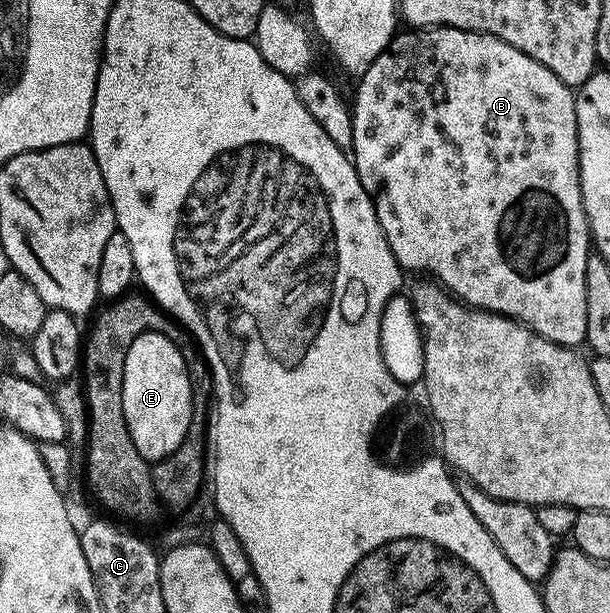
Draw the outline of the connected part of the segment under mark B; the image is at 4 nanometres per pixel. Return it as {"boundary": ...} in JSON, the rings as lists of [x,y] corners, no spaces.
{"boundary":[[[433,27],[430,29],[407,29],[407,32],[396,34],[390,45],[378,55],[369,65],[369,69],[364,75],[358,76],[359,88],[355,91],[353,98],[353,162],[355,172],[361,181],[361,185],[367,190],[375,204],[375,216],[381,225],[383,235],[387,239],[389,249],[393,257],[398,261],[400,268],[404,272],[424,271],[424,276],[438,281],[446,287],[460,303],[466,303],[468,307],[478,307],[480,311],[496,311],[499,315],[504,315],[510,319],[518,319],[529,329],[533,329],[541,337],[553,341],[562,347],[578,348],[585,340],[585,261],[589,254],[589,228],[587,225],[587,214],[583,208],[583,198],[581,197],[581,181],[579,180],[579,138],[577,137],[577,109],[575,108],[576,92],[557,77],[541,61],[529,57],[521,49],[501,41],[495,35],[484,35],[481,31],[462,31],[456,27]]]}

